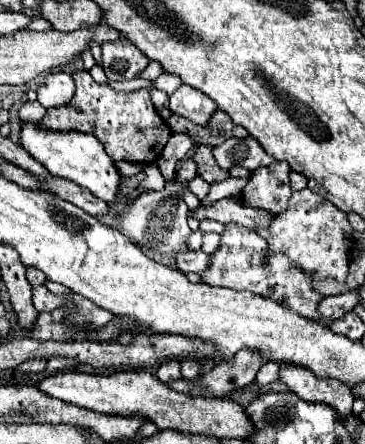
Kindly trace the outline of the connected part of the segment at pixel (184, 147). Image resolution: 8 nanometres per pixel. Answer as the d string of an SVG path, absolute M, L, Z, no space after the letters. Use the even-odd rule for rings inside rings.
M172 134L170 142L162 150L162 156L158 158L158 168L160 168L160 172L162 172L162 176L166 180L174 178L176 164L190 154L192 146L194 144L192 144L192 140L186 134Z

